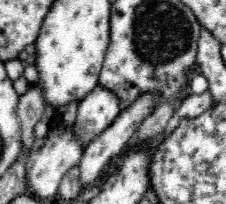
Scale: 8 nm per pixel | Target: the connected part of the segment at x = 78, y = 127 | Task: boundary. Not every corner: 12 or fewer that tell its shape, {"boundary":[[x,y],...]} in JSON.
{"boundary":[[97,84],[79,103],[73,134],[91,143],[120,114]]}

